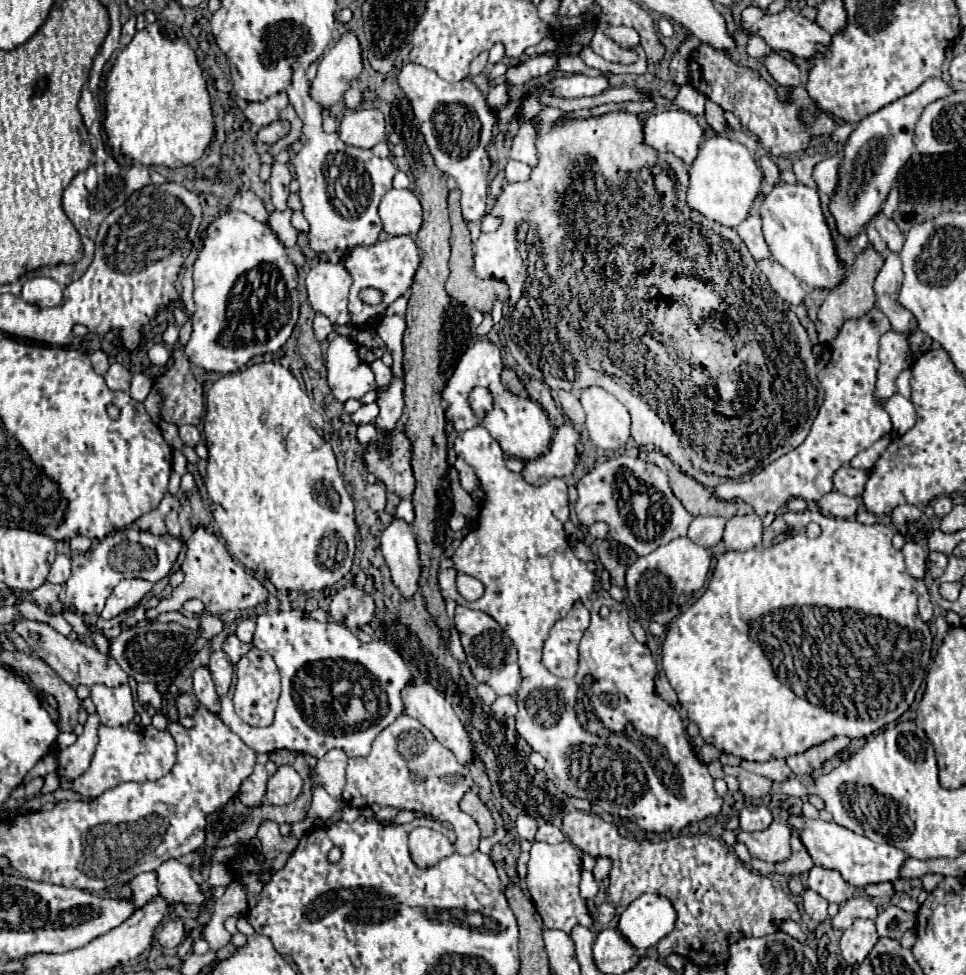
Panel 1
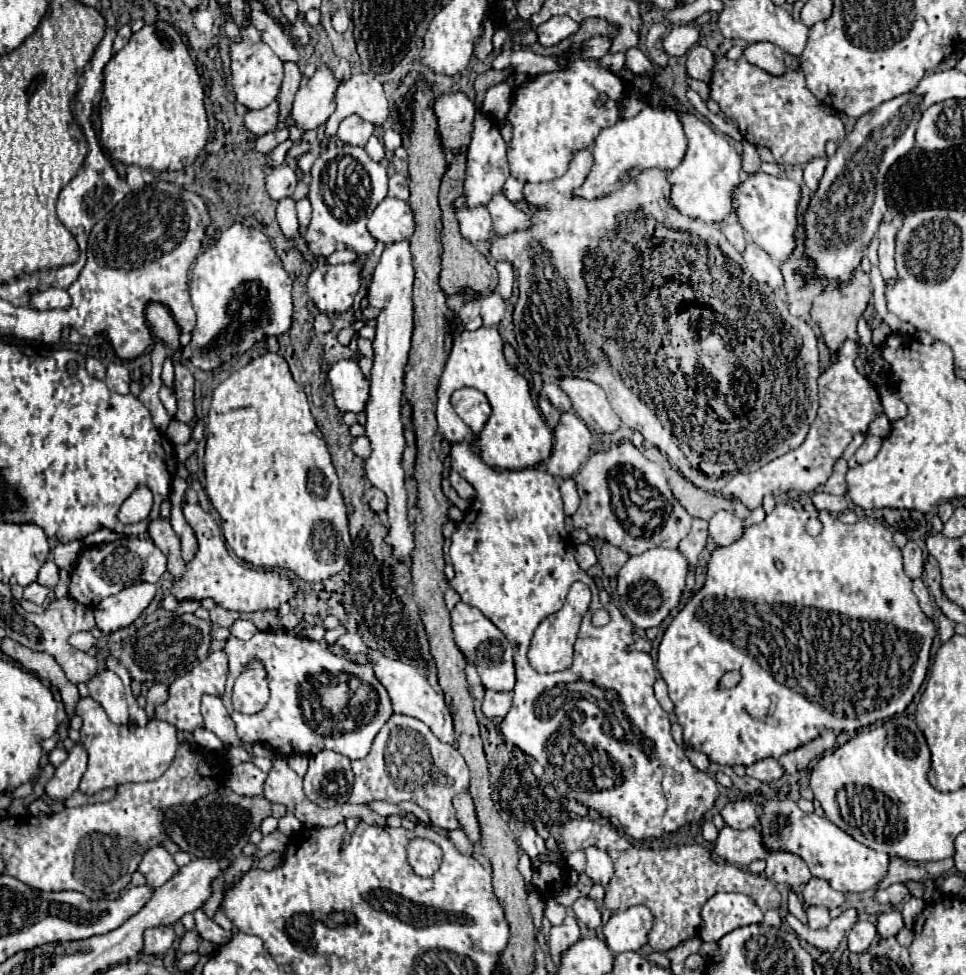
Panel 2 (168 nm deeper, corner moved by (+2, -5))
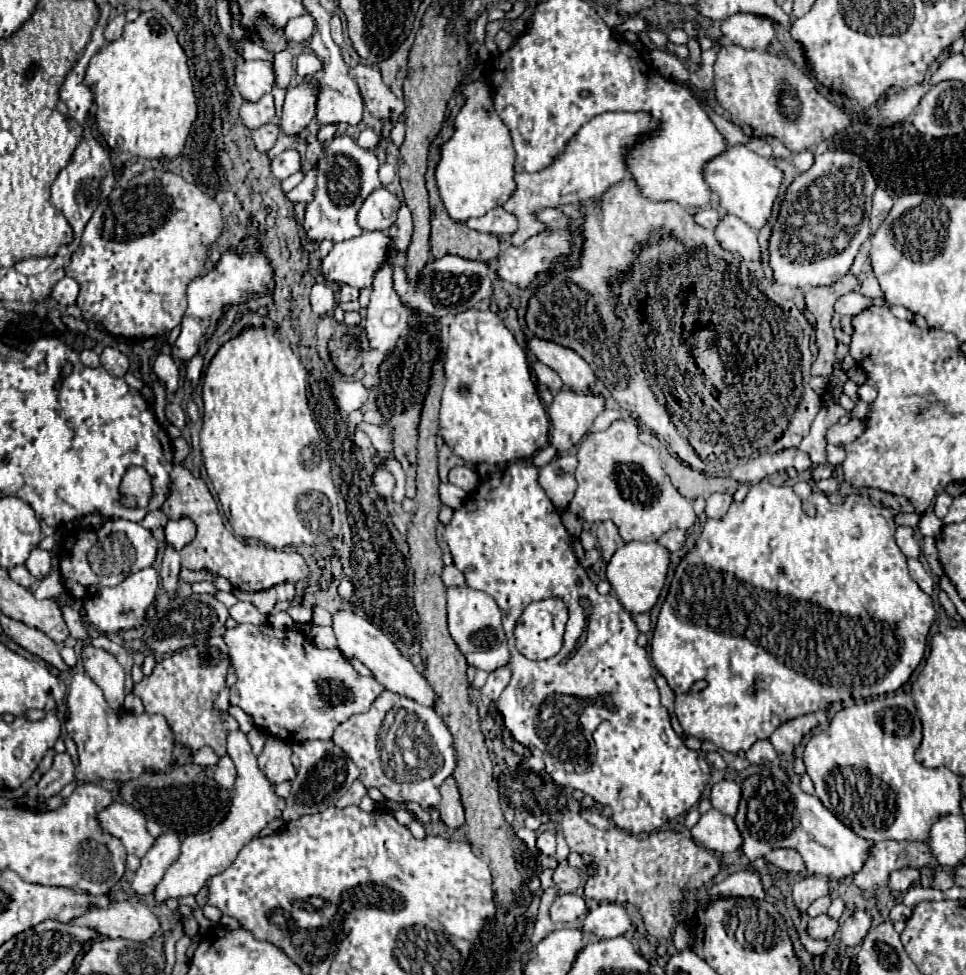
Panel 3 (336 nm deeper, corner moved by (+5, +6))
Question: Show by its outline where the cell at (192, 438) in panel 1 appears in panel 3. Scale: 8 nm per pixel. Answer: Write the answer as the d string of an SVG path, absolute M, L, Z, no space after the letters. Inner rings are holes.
M168 404L166 406L166 418L176 428L184 428L186 426L186 414L184 414L184 410L182 410L180 404Z

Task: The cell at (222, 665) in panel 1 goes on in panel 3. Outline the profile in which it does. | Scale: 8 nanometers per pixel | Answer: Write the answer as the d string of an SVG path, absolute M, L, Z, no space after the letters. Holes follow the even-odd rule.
M214 636L208 638L204 646L190 646L178 650L170 658L156 664L154 672L134 686L134 694L140 696L146 712L166 716L178 744L188 746L192 750L210 746L216 750L218 756L224 756L226 754L224 730L236 730L238 724L230 716L224 718L228 726L224 726L224 722L216 722L216 712L212 710L212 698L216 698L216 694L222 688L226 688L228 666L230 666L228 646L224 644L222 636Z

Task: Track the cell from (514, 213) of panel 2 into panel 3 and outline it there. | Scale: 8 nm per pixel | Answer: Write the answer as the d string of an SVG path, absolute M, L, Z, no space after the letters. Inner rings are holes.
M544 208L536 212L536 218L548 226L548 232L532 236L520 248L504 250L494 264L496 276L500 280L508 280L512 284L518 284L520 288L526 288L538 272L546 272L552 270L556 264L562 264L562 260L572 252L572 232L568 230L568 218L562 212L558 212L556 208Z

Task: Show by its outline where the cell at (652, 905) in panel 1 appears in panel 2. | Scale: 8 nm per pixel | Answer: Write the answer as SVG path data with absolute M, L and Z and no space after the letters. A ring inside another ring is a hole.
M637 905L627 911L617 911L603 925L605 943L613 953L639 951L647 943L653 917L647 907Z

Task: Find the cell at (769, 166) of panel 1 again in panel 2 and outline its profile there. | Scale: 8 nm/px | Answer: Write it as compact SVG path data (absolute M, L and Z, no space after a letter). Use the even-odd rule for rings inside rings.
M743 141L743 153L741 153L741 159L743 159L743 171L745 171L745 173L755 173L755 171L759 171L761 157L759 157L755 145Z

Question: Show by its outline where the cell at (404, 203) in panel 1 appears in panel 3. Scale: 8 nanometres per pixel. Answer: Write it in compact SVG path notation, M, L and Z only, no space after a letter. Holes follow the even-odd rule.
M380 188L380 190L374 190L364 206L360 208L360 214L358 214L358 222L364 230L388 230L394 222L396 222L396 214L400 210L402 202L396 194L392 194L390 190L386 188Z

